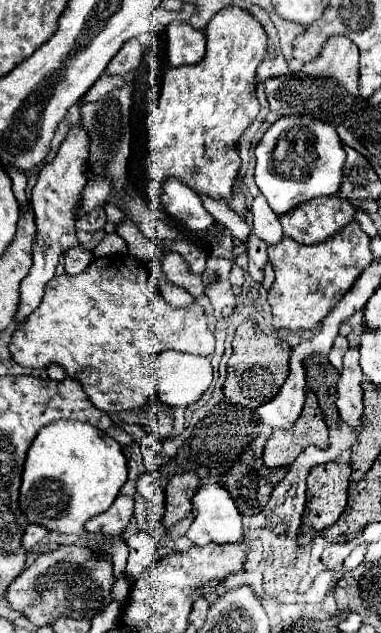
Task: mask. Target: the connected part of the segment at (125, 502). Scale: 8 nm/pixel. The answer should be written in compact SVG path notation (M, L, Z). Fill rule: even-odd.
M119 494L107 512L91 518L85 524L85 530L87 532L103 532L103 534L121 534L133 516L133 504L135 504L133 496Z

